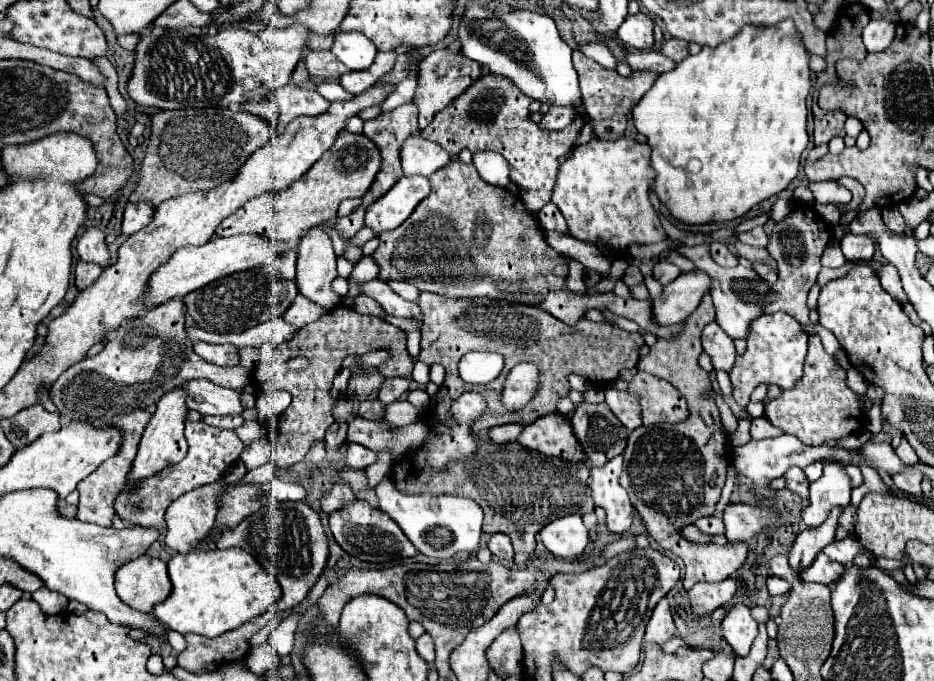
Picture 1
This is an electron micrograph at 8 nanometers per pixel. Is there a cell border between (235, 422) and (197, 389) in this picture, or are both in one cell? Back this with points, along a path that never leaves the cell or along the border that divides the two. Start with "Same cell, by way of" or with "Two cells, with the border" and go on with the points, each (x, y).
Two cells, with the border (205, 415), (214, 415), (221, 417), (229, 415), (241, 415)

